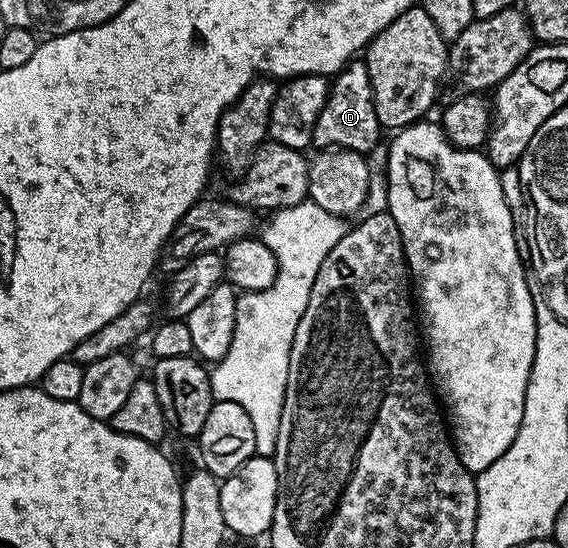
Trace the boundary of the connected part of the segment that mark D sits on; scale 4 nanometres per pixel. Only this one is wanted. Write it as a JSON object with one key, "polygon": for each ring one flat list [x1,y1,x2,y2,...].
{"polygon":[[363,60,349,62,339,73,332,75,329,84,327,104,315,120,313,146,322,150,353,150,357,154,372,155,375,147,382,141,383,127,379,124,375,112,375,100,371,88,371,76]]}

